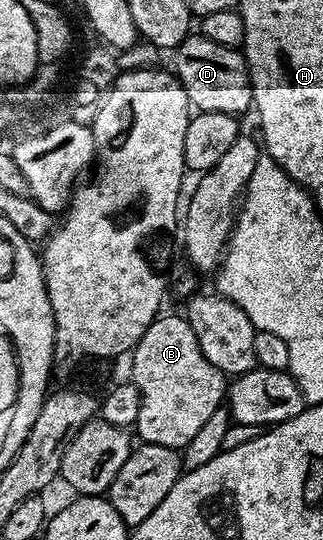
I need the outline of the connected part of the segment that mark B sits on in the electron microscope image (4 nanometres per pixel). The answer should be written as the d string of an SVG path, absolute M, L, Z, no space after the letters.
M160 314L155 321L147 327L145 334L135 343L130 353L131 376L130 383L137 386L141 394L141 414L137 414L137 422L134 431L139 432L138 439L144 444L156 444L181 450L194 438L197 430L201 430L213 410L224 407L227 389L229 387L228 377L224 376L205 354L201 354L201 346L197 346L197 334L189 326L186 315L166 316Z

